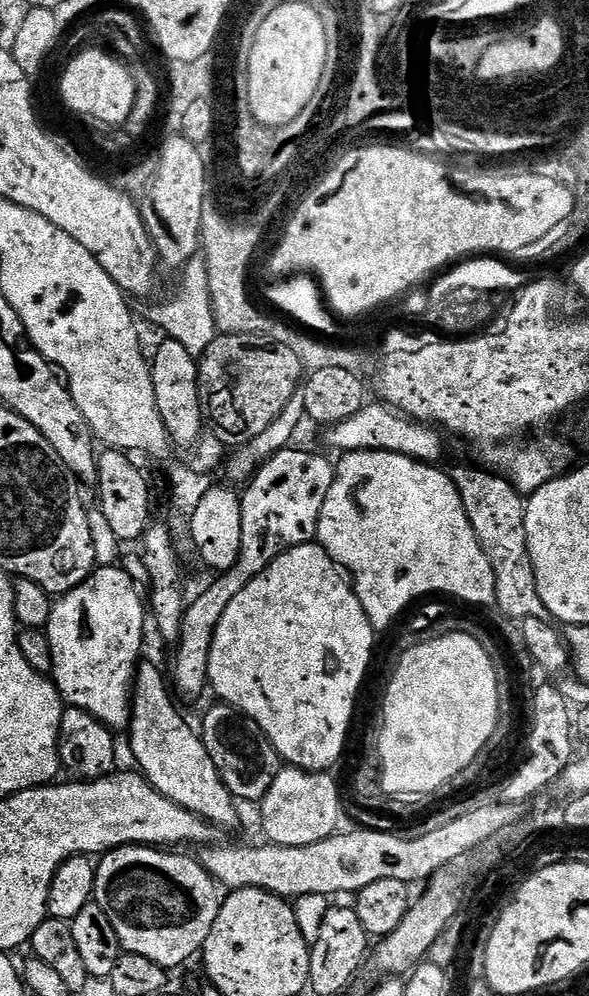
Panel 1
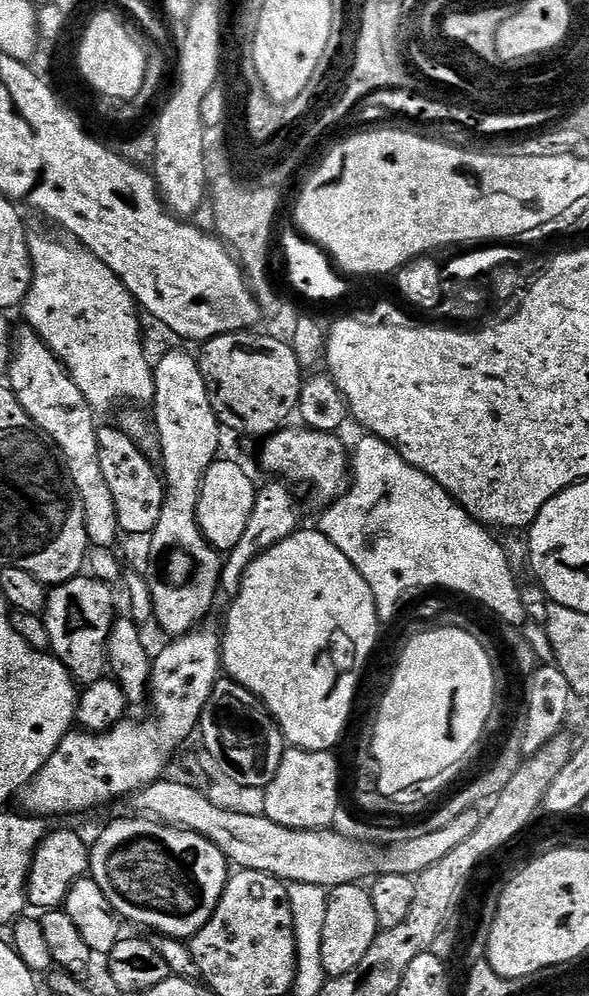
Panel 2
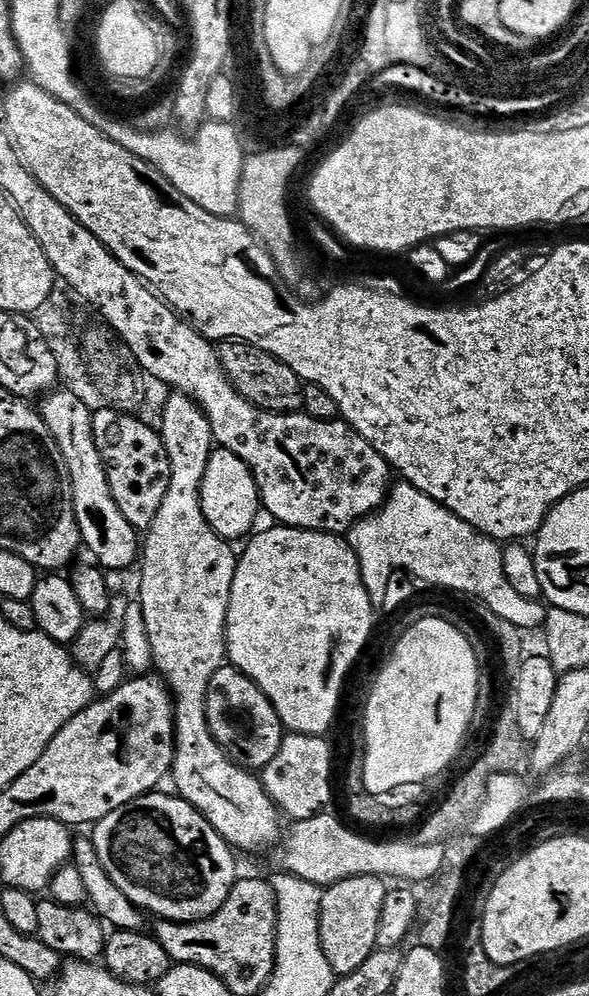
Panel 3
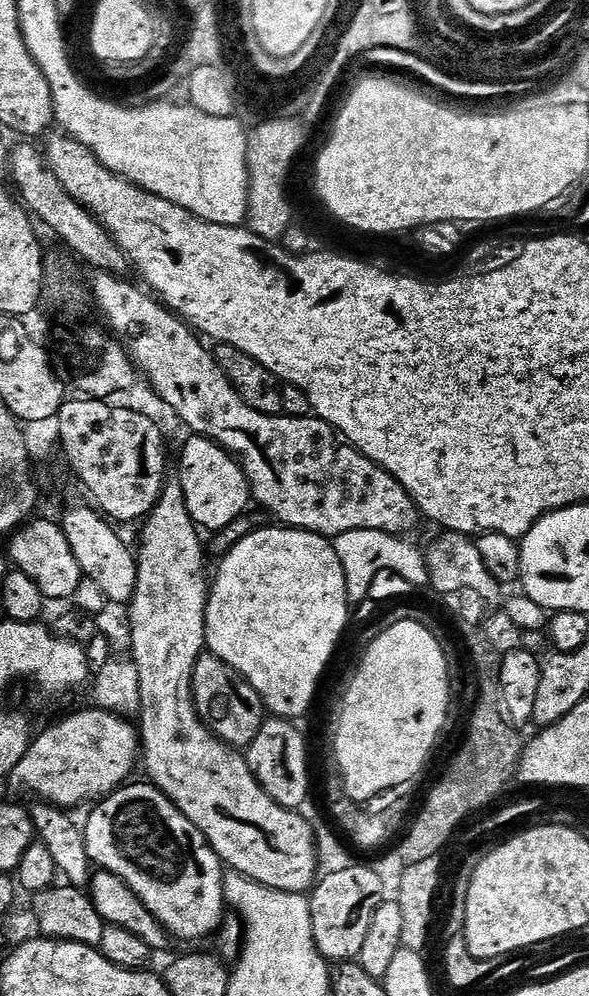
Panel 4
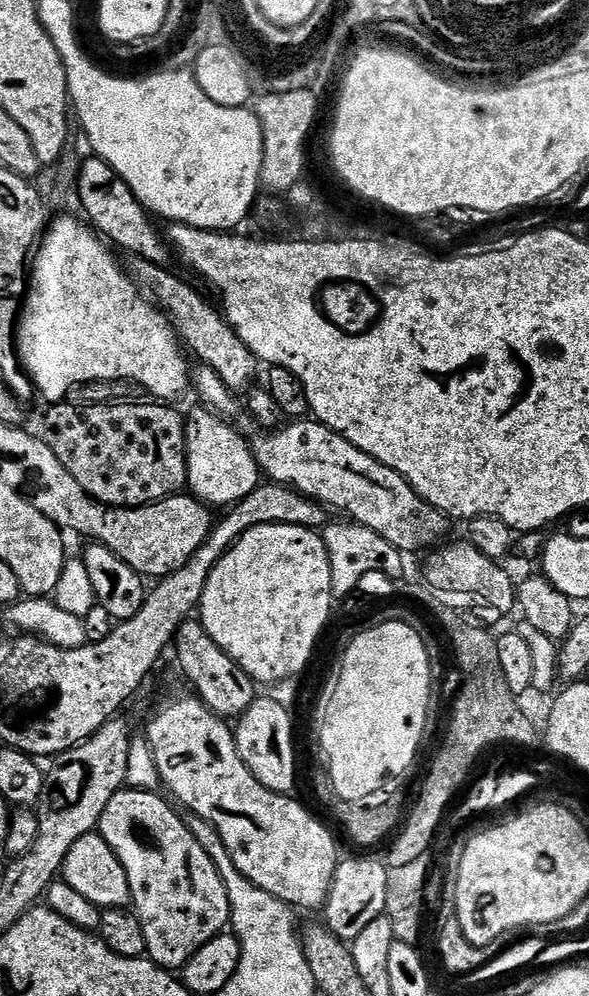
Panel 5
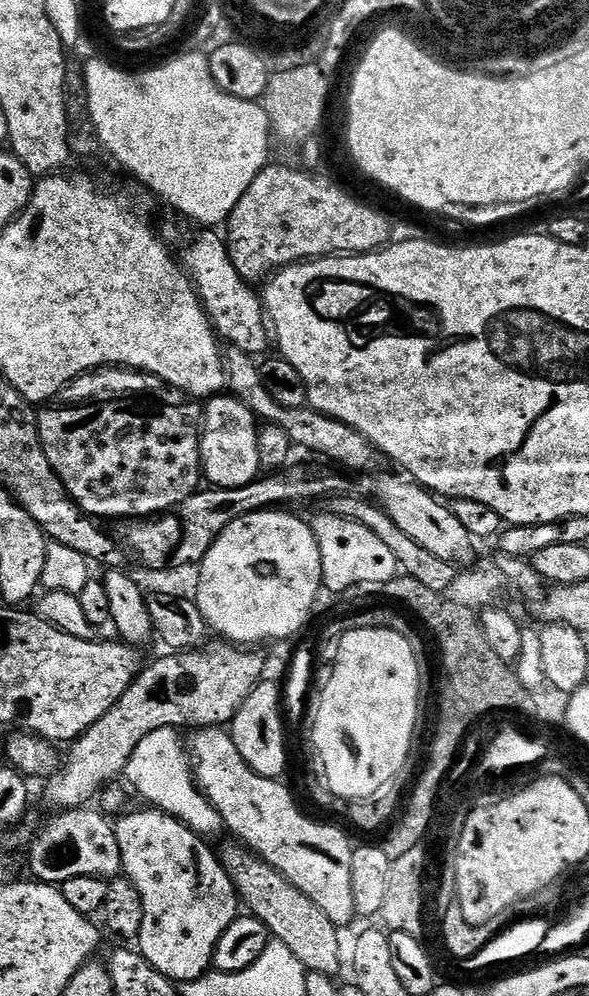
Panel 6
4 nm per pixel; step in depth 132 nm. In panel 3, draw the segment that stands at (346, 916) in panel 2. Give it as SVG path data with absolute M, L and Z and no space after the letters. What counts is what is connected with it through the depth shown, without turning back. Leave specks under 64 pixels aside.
M355 876L329 884L320 898L320 949L337 977L349 976L377 951L378 918L389 889L378 876Z

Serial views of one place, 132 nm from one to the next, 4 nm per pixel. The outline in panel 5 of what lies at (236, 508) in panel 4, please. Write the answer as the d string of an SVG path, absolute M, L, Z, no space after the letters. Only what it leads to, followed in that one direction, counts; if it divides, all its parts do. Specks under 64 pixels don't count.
M199 406L186 416L186 447L188 450L188 483L191 495L213 505L237 504L262 483L262 473L252 453L249 437L227 424L223 415L207 406Z

